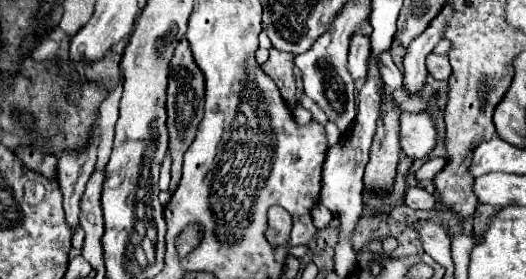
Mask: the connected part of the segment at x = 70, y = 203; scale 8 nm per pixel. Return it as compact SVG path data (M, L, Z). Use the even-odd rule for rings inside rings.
M94 127L92 143L84 153L78 155L62 155L58 159L58 185L64 195L64 213L70 227L76 229L78 213L80 213L80 197L84 193L86 181L90 179L96 163L96 145L100 141L100 127Z

